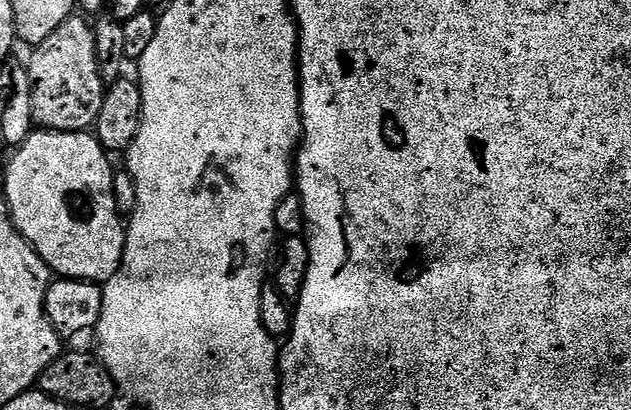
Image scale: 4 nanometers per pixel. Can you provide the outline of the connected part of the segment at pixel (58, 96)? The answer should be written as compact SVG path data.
M72 16L41 45L34 47L29 61L32 123L44 130L57 132L87 132L92 129L101 112L105 83L97 60L95 27L86 17Z

